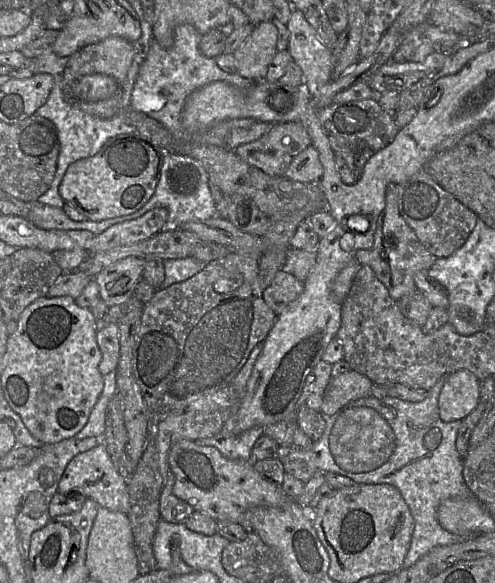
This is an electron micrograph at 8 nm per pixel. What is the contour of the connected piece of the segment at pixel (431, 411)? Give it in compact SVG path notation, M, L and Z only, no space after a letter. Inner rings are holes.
M447 377L441 378L427 392L426 398L421 402L409 402L391 396L385 398L368 396L352 401L334 415L325 417L326 426L323 435L318 441L313 442L310 450L294 447L288 456L280 459L283 465L291 461L303 460L312 464L316 468L316 472L323 474L334 472L352 479L356 484L387 483L397 487L415 522L410 548L404 559L403 567L414 565L436 547L459 543L463 539L469 538L446 531L437 519L437 509L443 501L450 498L475 497L464 480L463 457L456 449L456 439L462 420L444 422L439 415L439 397ZM433 428L439 429L442 440L436 449L429 450L424 446L424 436Z

